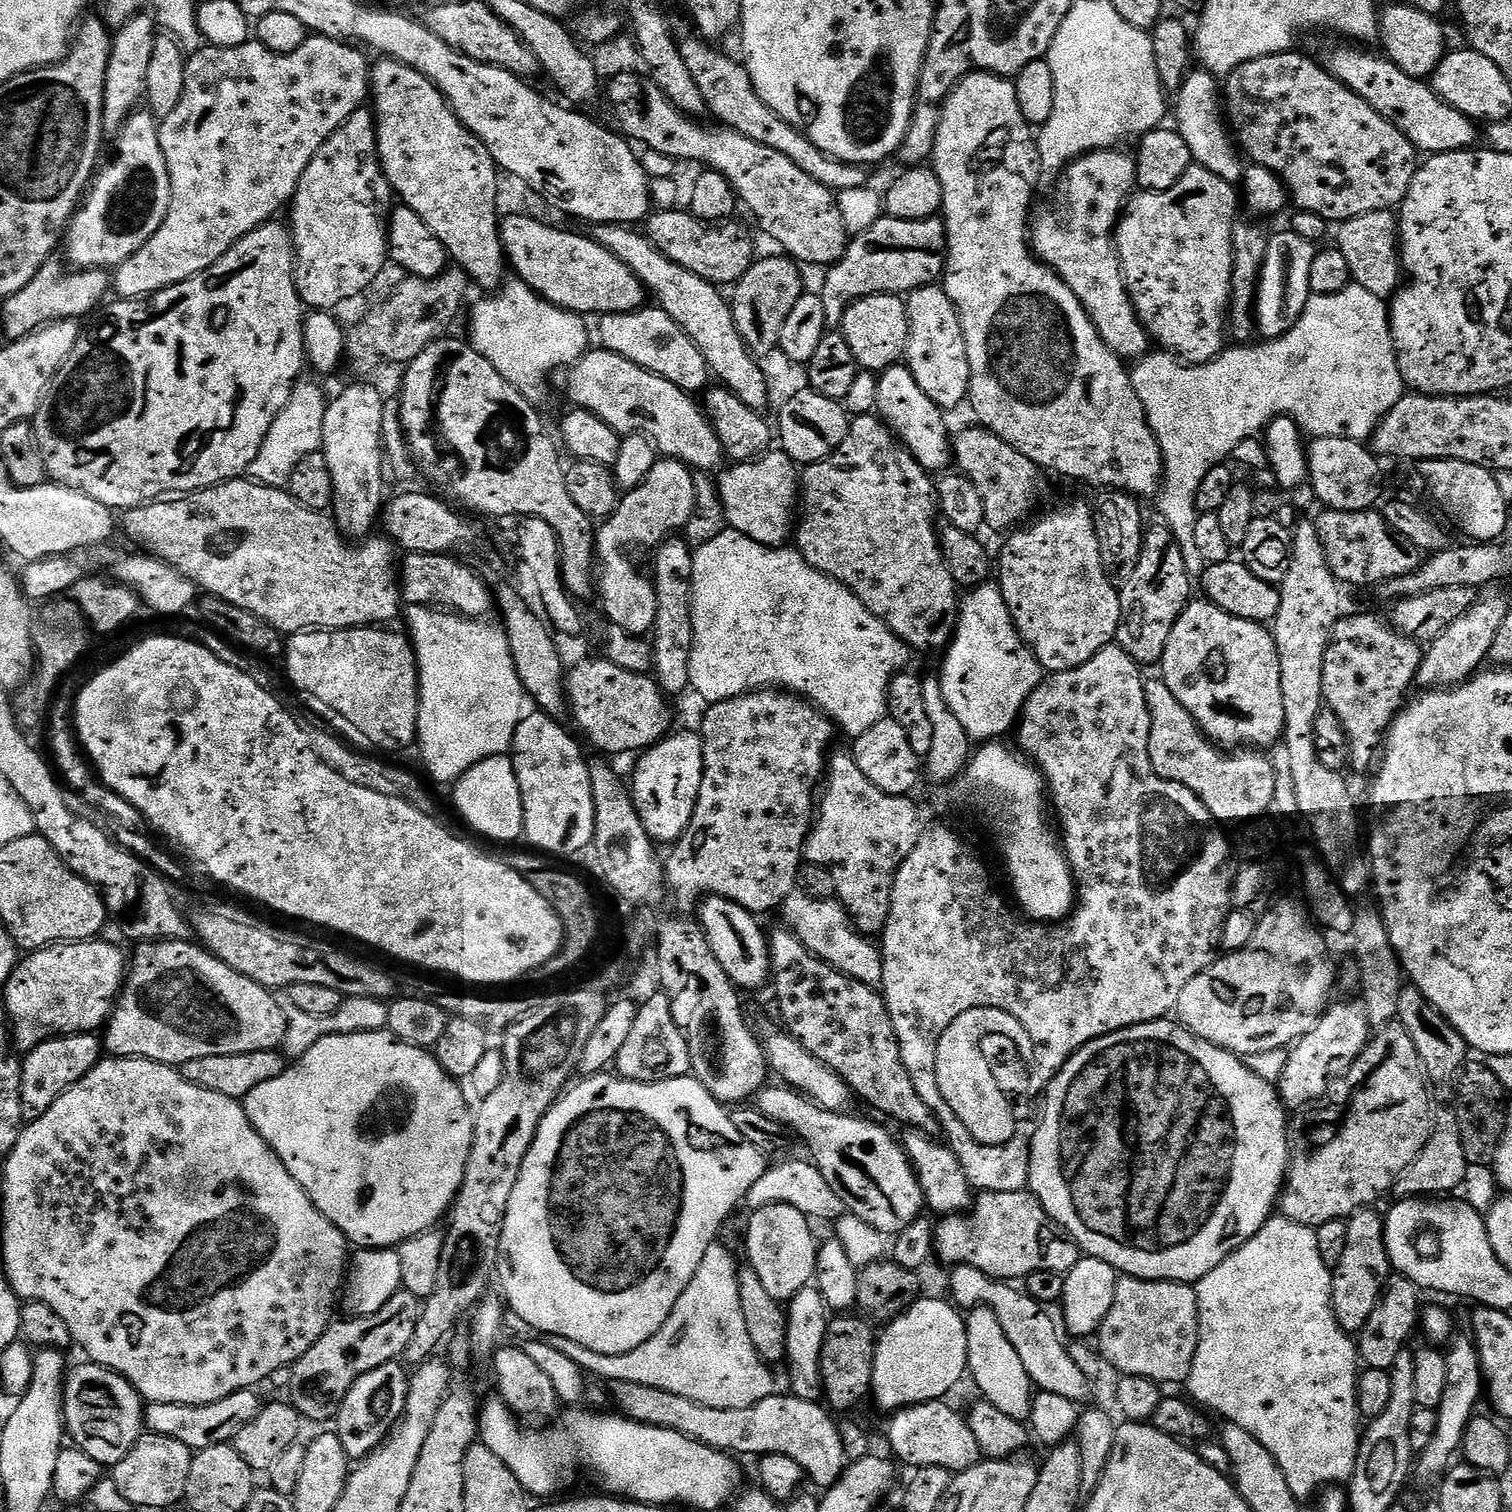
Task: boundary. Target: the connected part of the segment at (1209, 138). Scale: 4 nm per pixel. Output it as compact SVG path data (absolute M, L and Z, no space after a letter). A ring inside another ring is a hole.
M1189 71L1185 75L1183 84L1179 91L1175 93L1174 112L1176 108L1176 122L1178 124L1176 130L1183 138L1193 161L1199 167L1218 174L1224 181L1237 183L1243 175L1244 164L1243 161L1240 162L1241 157L1231 140L1222 115L1222 92L1218 87L1217 77L1210 72L1196 71Z

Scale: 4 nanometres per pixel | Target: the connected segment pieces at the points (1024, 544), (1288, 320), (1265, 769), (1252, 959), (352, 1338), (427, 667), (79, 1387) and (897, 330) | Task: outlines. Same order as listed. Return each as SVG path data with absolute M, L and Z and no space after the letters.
M1080 500L1064 504L1046 513L1041 520L1033 519L1024 526L1029 528L1013 531L1000 552L998 587L1012 615L1012 624L1032 651L1037 665L1048 674L1074 670L1082 666L1082 662L1090 662L1098 650L1115 641L1120 625L1120 593L1104 572L1093 515L1093 509Z
M1291 230L1272 232L1260 266L1260 281L1256 283L1256 332L1265 341L1285 336L1298 322L1304 304L1310 297L1310 262L1316 257L1317 245L1306 238L1298 238Z
M1163 678L1145 679L1144 693L1150 714L1148 757L1150 766L1158 775L1186 786L1186 790L1199 798L1201 809L1221 820L1216 821L1221 825L1239 826L1263 817L1272 808L1274 772L1263 751L1221 750L1200 731L1195 718L1184 709L1182 702L1170 694L1170 686L1166 686Z
M1288 900L1273 903L1259 917L1254 938L1243 950L1221 955L1202 974L1190 978L1174 1009L1175 1015L1180 1015L1179 1023L1198 1038L1241 1058L1262 1054L1262 1050L1288 1048L1305 1036L1330 1003L1328 995L1334 992L1334 960L1332 964L1328 948L1320 937L1321 929L1301 908Z
M401 1290L374 1314L337 1319L329 1324L322 1338L291 1365L292 1381L288 1383L286 1395L292 1407L305 1421L335 1421L342 1398L346 1398L350 1386L362 1374L403 1357L410 1338L414 1338L421 1307L422 1302L414 1294Z
M412 606L407 612L407 631L416 652L416 669L420 672L420 709L416 719L420 756L429 774L438 783L451 785L459 779L461 773L479 760L487 756L499 756L511 749L514 730L519 726L525 711L526 693L516 673L510 642L503 627L496 625L495 628L476 618L465 618L428 606Z
M83 1362L76 1369L67 1373L64 1382L64 1426L71 1443L81 1448L94 1462L101 1466L115 1466L130 1450L140 1441L144 1427L145 1401L142 1399L135 1386L127 1378L111 1372L100 1364Z
M899 295L867 296L855 300L844 312L842 331L846 342L850 342L850 354L854 354L857 365L873 374L880 374L905 359L910 334L907 303Z

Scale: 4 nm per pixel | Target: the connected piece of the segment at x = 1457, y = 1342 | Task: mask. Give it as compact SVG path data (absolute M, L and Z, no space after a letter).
M1468 1334L1459 1336L1457 1335L1447 1345L1444 1352L1446 1388L1442 1390L1442 1402L1436 1409L1437 1426L1434 1430L1434 1438L1430 1438L1430 1444L1426 1446L1426 1450L1418 1453L1418 1459L1415 1461L1415 1479L1417 1476L1420 1480L1436 1482L1452 1467L1454 1463L1452 1455L1460 1452L1460 1443L1466 1432L1466 1426L1477 1411L1476 1403L1479 1402L1480 1396L1482 1400L1484 1379L1480 1371L1480 1356L1476 1352L1476 1341Z

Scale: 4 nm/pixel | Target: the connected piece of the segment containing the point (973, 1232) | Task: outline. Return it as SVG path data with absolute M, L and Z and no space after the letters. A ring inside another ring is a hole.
M1031 1191L1022 1192L980 1192L975 1197L970 1210L963 1214L948 1214L934 1228L934 1252L948 1263L948 1266L969 1264L995 1280L1020 1282L1034 1274L1034 1270L1054 1270L1067 1274L1082 1258L1076 1241L1065 1232L1061 1224L1056 1224L1050 1214L1040 1205Z

